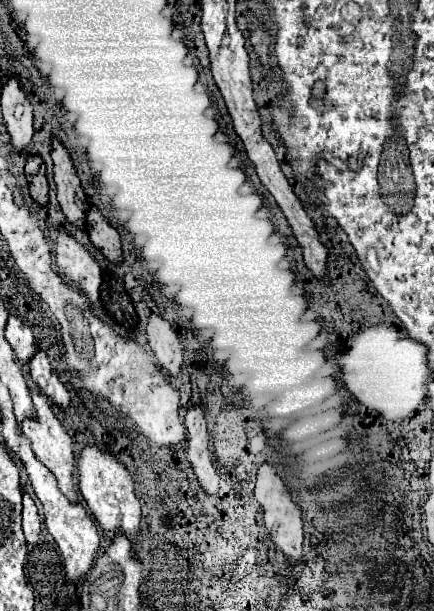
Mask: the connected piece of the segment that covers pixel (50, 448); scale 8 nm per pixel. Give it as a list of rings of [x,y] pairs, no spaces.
[[[31,389],[31,397],[33,397],[33,405],[35,405],[37,415],[35,415],[33,419],[25,419],[23,425],[21,425],[21,431],[23,431],[23,435],[31,441],[31,447],[33,447],[35,457],[37,457],[43,465],[47,465],[47,469],[57,477],[61,493],[63,493],[71,503],[77,503],[77,493],[75,493],[75,487],[73,487],[73,469],[75,469],[73,441],[71,441],[71,437],[67,435],[67,431],[63,429],[63,425],[59,423],[59,419],[55,417],[55,413],[51,411],[49,399],[47,399],[45,395],[41,395],[37,389]]]

